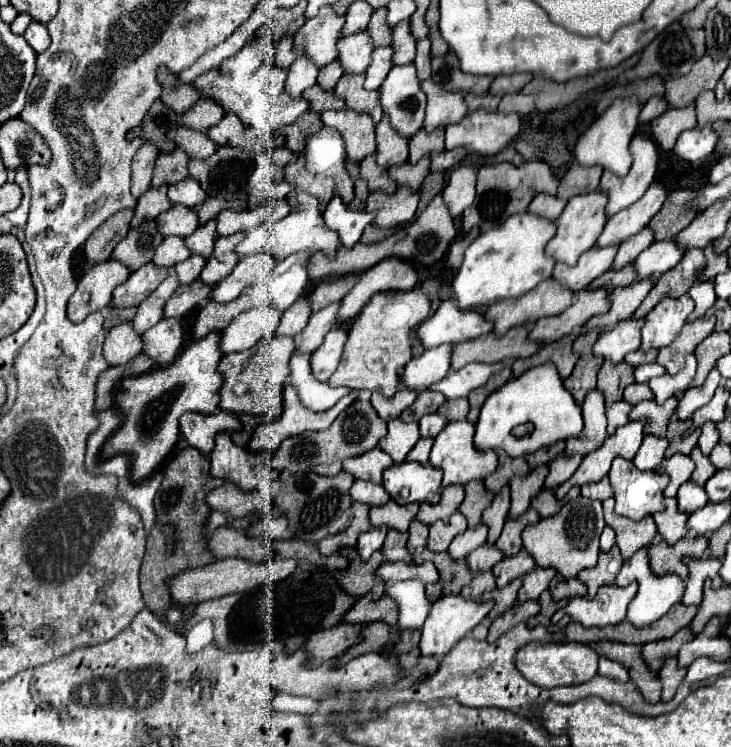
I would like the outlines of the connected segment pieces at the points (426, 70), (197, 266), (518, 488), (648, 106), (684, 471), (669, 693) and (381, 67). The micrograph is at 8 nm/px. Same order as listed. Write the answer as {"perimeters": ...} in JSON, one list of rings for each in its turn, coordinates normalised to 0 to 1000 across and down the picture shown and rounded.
{"perimeters":[[[[580,51],[580,54],[572,56],[566,88],[569,88],[569,94],[572,94],[575,110],[580,110],[580,107],[588,104],[588,51]]],[[[263,340],[257,348],[246,351],[241,356],[241,367],[244,367],[246,380],[260,380],[263,375],[268,375],[274,369],[274,361],[279,359],[279,351],[282,348],[276,343],[268,343],[268,340]]],[[[739,624],[722,637],[706,637],[698,643],[698,693],[711,693],[722,683],[728,664],[736,661],[744,651],[747,635],[750,624]]],[[[889,131],[889,134],[881,139],[873,163],[876,163],[876,166],[886,166],[892,158],[903,155],[911,145],[914,145],[914,139],[911,139],[908,131]]],[[[922,608],[919,613],[908,616],[906,624],[908,624],[908,629],[911,629],[914,637],[917,637],[917,648],[911,651],[908,664],[911,664],[911,667],[922,667],[925,659],[927,659],[927,653],[930,653],[936,645],[944,643],[944,637],[947,637],[947,632],[949,632],[949,618],[944,616],[944,610]]],[[[914,881],[900,905],[906,913],[906,937],[914,940],[925,929],[925,921],[933,916],[938,905],[938,894],[927,894],[925,881]]],[[[514,64],[509,70],[509,83],[506,88],[501,91],[501,110],[498,110],[498,118],[501,120],[517,120],[520,112],[525,110],[528,99],[534,96],[536,91],[536,64]]]]}

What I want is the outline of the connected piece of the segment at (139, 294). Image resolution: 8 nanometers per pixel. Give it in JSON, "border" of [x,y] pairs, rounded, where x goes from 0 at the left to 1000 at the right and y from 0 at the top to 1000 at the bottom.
{"border":[[[197,353],[192,361],[181,364],[172,378],[167,378],[156,391],[153,391],[153,412],[178,412],[178,410],[192,410],[197,399],[202,399],[213,383],[230,369],[230,361],[213,359],[205,353]]]}

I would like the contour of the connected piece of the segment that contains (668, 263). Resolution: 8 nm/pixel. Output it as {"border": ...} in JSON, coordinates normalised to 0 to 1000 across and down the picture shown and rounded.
{"border":[[[919,319],[908,324],[892,324],[892,329],[867,348],[870,369],[900,375],[908,364],[914,364],[930,351],[933,340],[936,335],[930,335]]]}

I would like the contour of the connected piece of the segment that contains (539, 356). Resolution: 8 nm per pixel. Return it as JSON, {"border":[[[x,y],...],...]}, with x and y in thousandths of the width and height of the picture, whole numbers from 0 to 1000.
{"border":[[[772,450],[750,463],[741,463],[731,477],[722,479],[709,479],[700,487],[700,501],[703,503],[714,503],[720,495],[731,493],[731,490],[741,490],[741,487],[758,487],[763,493],[763,501],[769,509],[774,509],[782,501],[788,477],[782,471],[782,450]]]}

